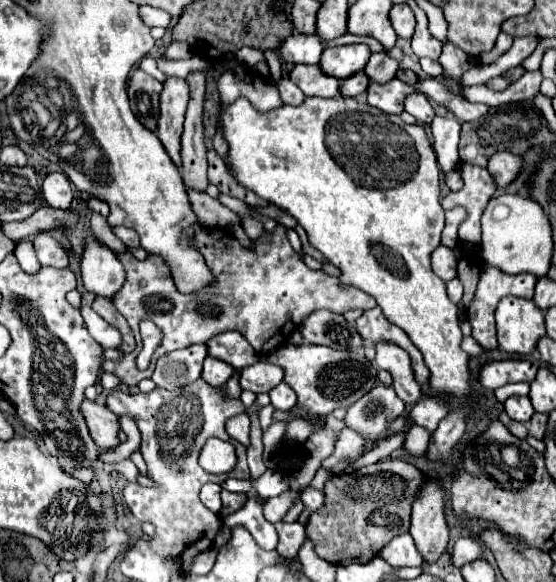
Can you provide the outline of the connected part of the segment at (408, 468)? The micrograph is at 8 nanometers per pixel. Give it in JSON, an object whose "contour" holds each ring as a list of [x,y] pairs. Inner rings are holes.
{"contour":[[[379,461],[367,467],[361,467],[353,473],[329,477],[325,483],[325,503],[319,511],[309,517],[309,539],[315,541],[315,553],[331,565],[351,565],[351,563],[367,563],[371,561],[385,543],[393,537],[409,531],[411,503],[425,481],[425,475],[411,463],[405,461]]]}

